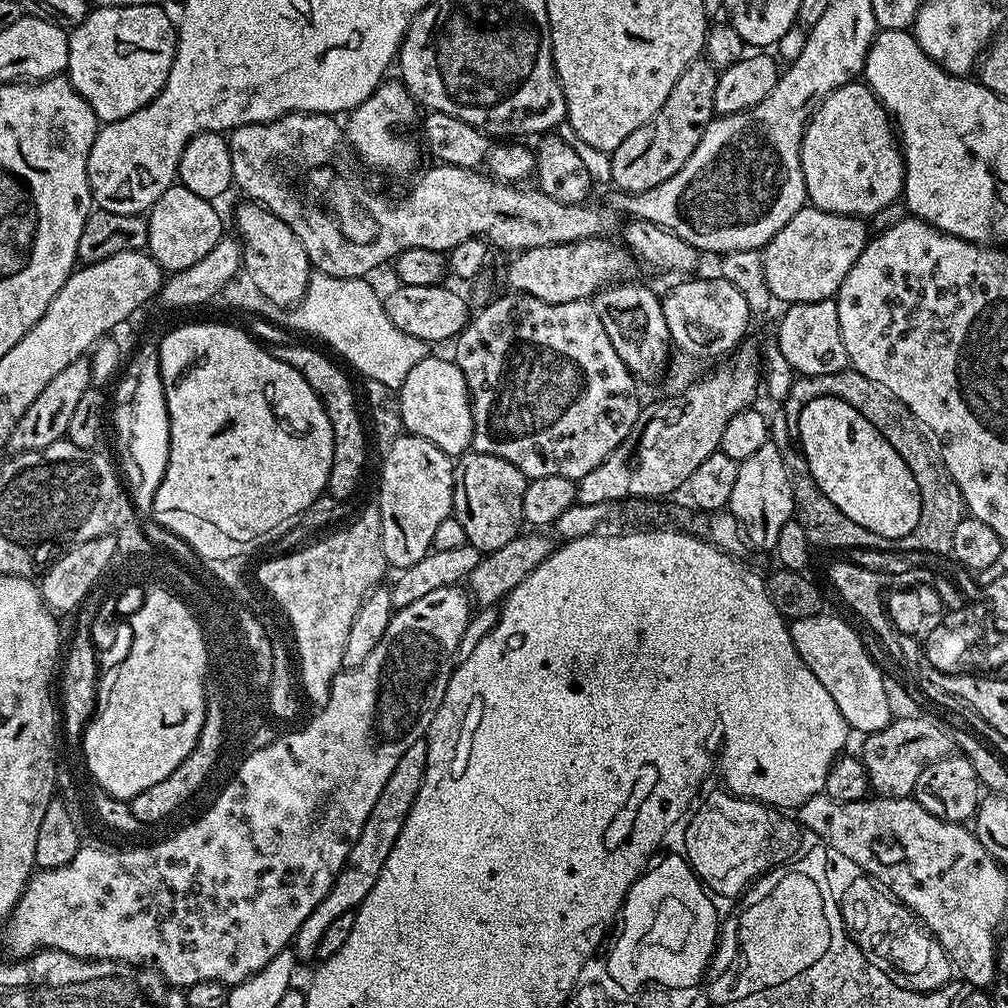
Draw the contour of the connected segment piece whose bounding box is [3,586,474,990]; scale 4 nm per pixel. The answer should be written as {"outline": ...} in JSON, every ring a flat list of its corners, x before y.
{"outline":[[460,586,433,590,431,594,418,598,418,602,410,602,410,606,395,609,386,626,386,634,382,634,382,642,370,650,370,658,366,658,362,666,344,668,336,675,327,702,317,711,320,713,305,728,288,732,285,736,284,733,277,735,272,744,243,757,239,761,240,769,237,770,236,777,225,786,224,793,213,802,212,809,205,816,198,817,193,824,186,825,177,836,172,836,161,844,152,844,149,848,132,848,129,852,119,852,116,848,81,846,78,854,74,854,66,866,33,871,24,887,24,893,18,898,16,909,3,925,4,948,9,952,7,955,12,958,27,958,34,952,51,950,77,956,79,960,121,960,123,964,151,966,169,985,180,990,187,990,194,982,207,980,217,980,229,986,241,984,246,978,258,974,258,970,262,970,262,966,266,966,274,954,295,941,302,922,306,922,314,906,326,898,334,878,348,861,358,834,362,834,362,826,366,826,366,818,370,818,370,810,374,810,374,802,378,802,378,794,382,794,386,778,394,774,398,758,402,758,402,754,406,754,414,742,427,737,428,727,434,722,434,714,438,714,438,706,442,706,446,686,457,663,456,651,458,642,462,642,462,630,466,630,473,612,469,593]]}

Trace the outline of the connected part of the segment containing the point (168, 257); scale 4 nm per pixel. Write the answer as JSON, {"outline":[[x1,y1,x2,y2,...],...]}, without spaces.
{"outline":[[177,182,172,187,160,193,160,197,152,202,147,213,148,246,147,253,153,256,158,266,165,273,181,272,194,262,202,262,216,243,222,239,220,232,220,216,216,213,217,205,206,198,198,198,191,190,186,190,183,184]]}

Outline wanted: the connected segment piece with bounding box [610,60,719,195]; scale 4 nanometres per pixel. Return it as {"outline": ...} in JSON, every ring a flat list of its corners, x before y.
{"outline":[[695,60,687,68,674,84,666,102,662,104,662,110,650,118,649,122,644,123,634,130,633,134,626,135,622,145,615,148,611,155,611,183,620,191,630,194,648,192,654,186,661,185,667,178,673,177,678,170,684,168,687,158,697,148,701,140,702,133,706,126,714,118,713,110,714,92,717,89,717,78,719,73,717,69,706,60]]}

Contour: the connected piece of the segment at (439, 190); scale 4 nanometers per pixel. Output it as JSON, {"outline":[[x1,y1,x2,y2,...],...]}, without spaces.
{"outline":[[291,112,277,120,265,120,263,124,238,126,227,137,235,187,240,187,249,201,269,208,290,226,290,230,294,230,294,234,298,234,298,242,302,242,316,272,355,280,367,277,367,272,382,267,387,260,388,263,395,261,401,252,411,248,447,254,459,243,481,237,493,249,505,248,508,254,516,254,526,248,608,238,616,228,617,213,605,206,591,208,588,202,554,202,554,198,542,191,523,192,520,189,523,187,515,183,497,180,488,174,483,176,483,171,453,164,437,163,432,166,436,168,421,171,409,186,408,193,395,204,382,193,368,188,364,181,365,169,353,152,341,121,339,124,336,120,339,119,335,115,326,112]]}

